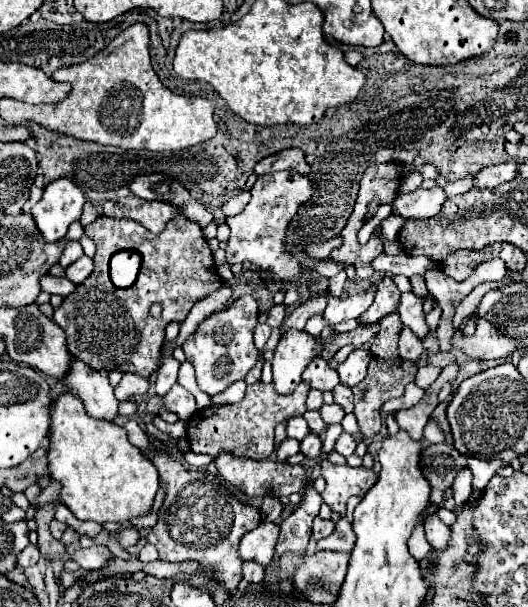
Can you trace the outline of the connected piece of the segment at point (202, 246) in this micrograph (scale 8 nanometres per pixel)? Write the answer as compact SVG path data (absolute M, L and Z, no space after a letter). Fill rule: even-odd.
M181 214L169 220L161 234L151 234L133 220L111 220L107 216L99 216L93 224L85 226L85 234L97 246L93 256L95 268L89 278L63 300L53 320L65 330L69 352L89 368L129 368L127 372L147 378L159 368L165 326L169 322L183 322L199 300L223 286L211 248L201 228ZM121 250L135 250L143 258L137 282L125 290L115 288L109 278L109 258ZM153 304L161 306L159 318L151 318L149 314ZM107 342L109 346L103 346Z

